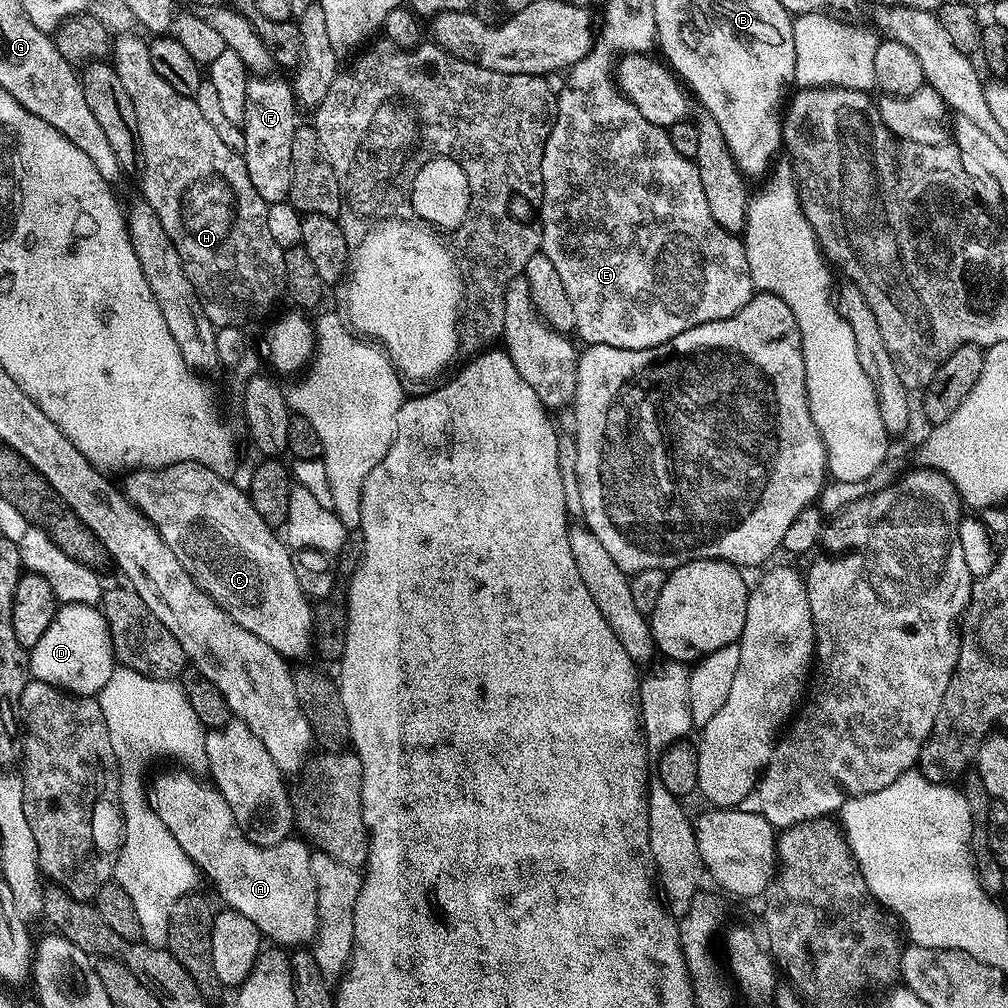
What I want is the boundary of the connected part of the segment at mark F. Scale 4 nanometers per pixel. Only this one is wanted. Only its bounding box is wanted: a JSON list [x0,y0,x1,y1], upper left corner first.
[244,76,298,204]

